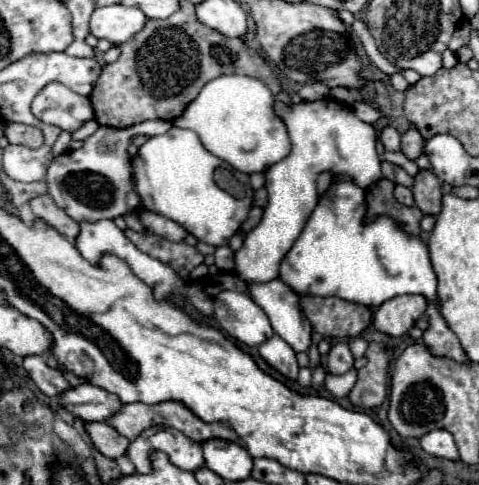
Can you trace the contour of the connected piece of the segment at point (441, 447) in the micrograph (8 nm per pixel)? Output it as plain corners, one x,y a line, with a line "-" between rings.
434,430
428,432
426,436
420,438
420,444
426,454
434,458
444,458
444,460
460,460
458,448
454,444
454,438
448,430

